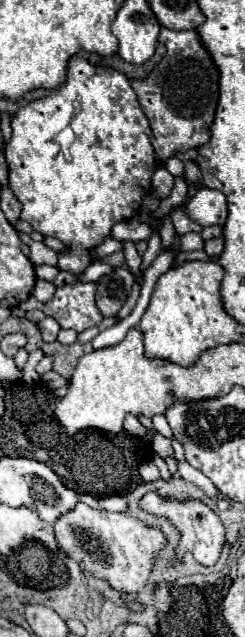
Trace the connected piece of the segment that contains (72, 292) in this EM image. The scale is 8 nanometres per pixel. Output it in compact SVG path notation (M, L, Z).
M74 282L70 286L56 288L56 294L50 302L38 302L28 298L20 304L22 310L42 310L46 316L52 316L60 328L72 328L74 332L84 332L102 322L102 314L94 302L96 284L94 282Z

